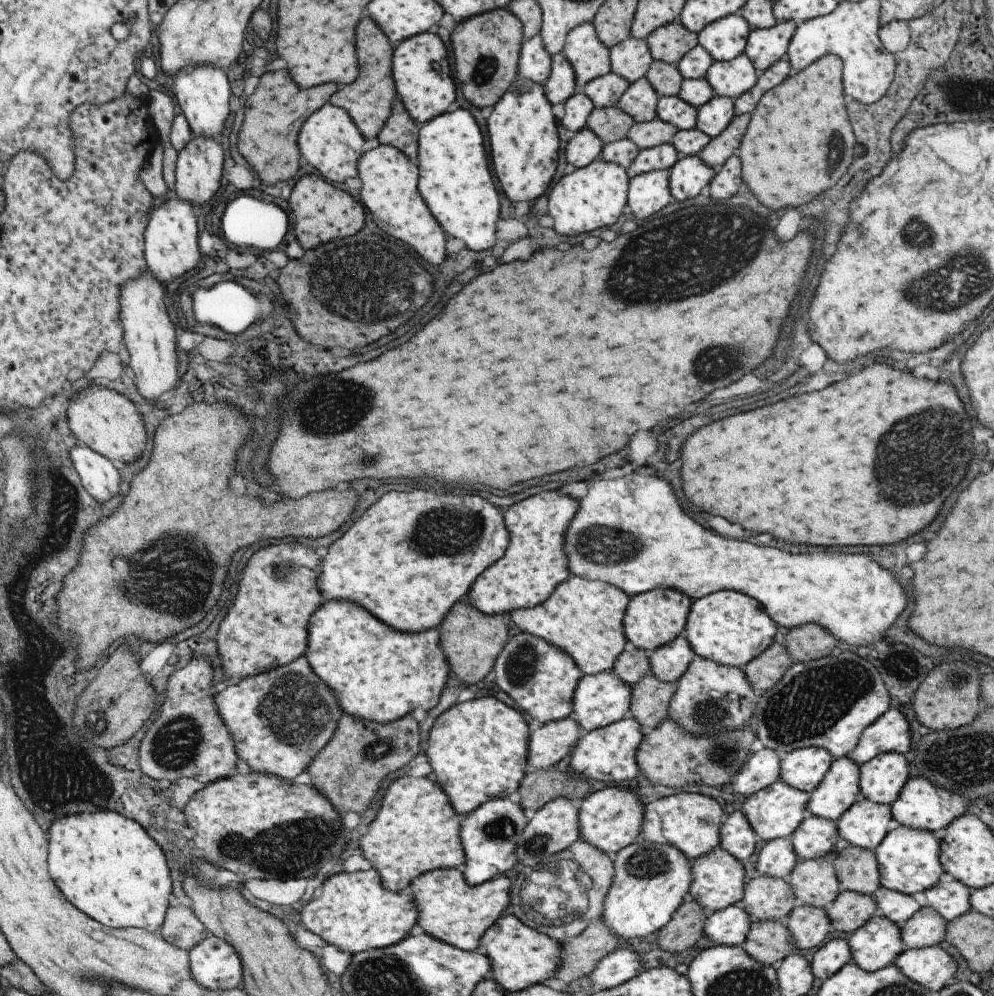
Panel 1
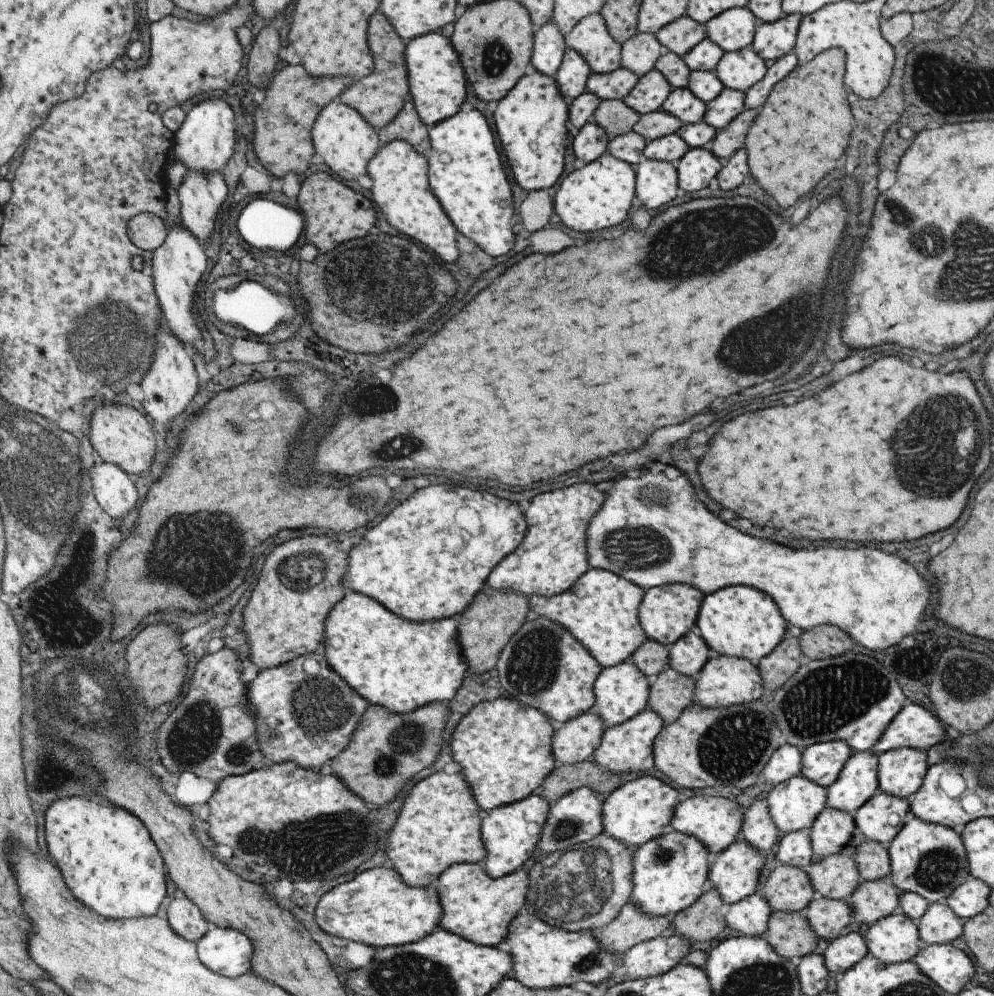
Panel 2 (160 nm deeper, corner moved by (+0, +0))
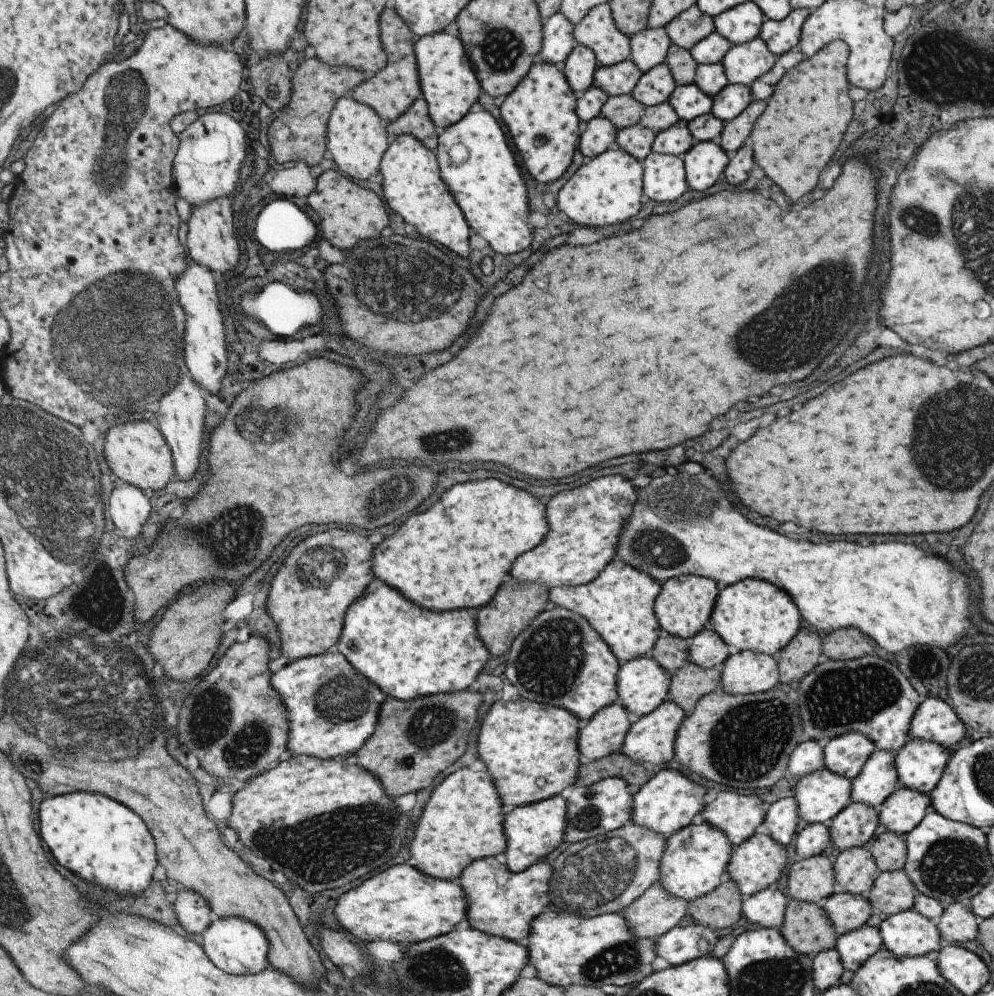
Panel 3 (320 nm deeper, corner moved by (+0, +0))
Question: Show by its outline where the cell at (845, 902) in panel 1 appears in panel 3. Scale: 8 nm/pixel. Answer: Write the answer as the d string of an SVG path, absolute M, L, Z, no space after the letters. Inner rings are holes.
M903 869L879 872L871 888L862 894L871 903L875 913L889 915L907 910L914 903L916 888Z

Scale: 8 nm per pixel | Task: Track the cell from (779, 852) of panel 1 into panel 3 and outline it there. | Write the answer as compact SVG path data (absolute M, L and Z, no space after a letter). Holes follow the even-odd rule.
M825 823L801 824L795 834L795 852L806 859L831 847L830 832Z

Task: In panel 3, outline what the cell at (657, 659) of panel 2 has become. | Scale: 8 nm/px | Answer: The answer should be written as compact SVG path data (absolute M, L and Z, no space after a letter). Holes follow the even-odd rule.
M661 634L657 637L649 655L672 677L679 670L679 667L688 660L687 646L689 644L686 639Z

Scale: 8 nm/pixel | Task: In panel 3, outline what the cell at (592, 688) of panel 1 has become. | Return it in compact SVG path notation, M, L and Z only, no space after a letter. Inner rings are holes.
M650 655L619 663L616 674L618 700L631 719L653 712L667 700L671 676Z

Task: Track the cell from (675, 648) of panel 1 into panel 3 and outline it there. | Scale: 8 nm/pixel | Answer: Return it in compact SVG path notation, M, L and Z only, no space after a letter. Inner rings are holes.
M709 626L703 627L688 640L688 660L698 667L708 669L715 665L721 666L729 656L728 646L723 639Z

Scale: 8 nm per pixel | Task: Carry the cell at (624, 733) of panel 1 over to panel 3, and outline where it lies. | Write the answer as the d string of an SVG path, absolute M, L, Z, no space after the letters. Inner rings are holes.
M669 700L663 701L653 712L640 718L632 719L631 726L622 742L621 754L628 756L633 762L645 764L646 767L652 767L663 762L671 760L674 756L673 743L674 738L685 718L684 710Z

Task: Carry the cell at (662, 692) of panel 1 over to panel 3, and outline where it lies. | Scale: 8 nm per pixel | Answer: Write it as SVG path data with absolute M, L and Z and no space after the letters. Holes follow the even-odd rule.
M687 660L671 677L667 700L678 704L687 716L703 695L721 688L719 670L718 665L704 669Z

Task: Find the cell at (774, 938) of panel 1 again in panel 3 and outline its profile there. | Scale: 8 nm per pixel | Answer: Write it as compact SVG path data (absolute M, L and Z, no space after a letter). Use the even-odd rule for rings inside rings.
M788 899L779 930L785 942L798 953L813 958L815 953L833 949L838 937L826 912L816 903Z

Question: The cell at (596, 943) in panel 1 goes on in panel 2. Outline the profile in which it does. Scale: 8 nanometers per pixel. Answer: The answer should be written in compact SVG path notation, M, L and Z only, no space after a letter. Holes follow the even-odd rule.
M628 900L617 916L593 936L606 951L621 955L641 941L658 937L670 925L670 917L646 915Z

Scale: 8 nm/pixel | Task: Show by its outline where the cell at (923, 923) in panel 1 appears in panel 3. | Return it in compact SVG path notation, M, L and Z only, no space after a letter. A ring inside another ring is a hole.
M947 905L935 922L943 943L969 942L978 937L978 918L969 906Z

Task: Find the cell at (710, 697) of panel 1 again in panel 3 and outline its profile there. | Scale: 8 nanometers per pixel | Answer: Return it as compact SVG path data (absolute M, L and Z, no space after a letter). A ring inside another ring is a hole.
M744 650L724 660L719 676L726 693L762 693L779 684L778 662L773 655Z

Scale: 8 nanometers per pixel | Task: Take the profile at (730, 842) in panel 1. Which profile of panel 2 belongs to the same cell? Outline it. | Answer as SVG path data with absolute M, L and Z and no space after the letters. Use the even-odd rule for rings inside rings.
M765 799L756 801L743 810L739 838L745 839L746 843L761 852L774 848L779 836L770 819Z

